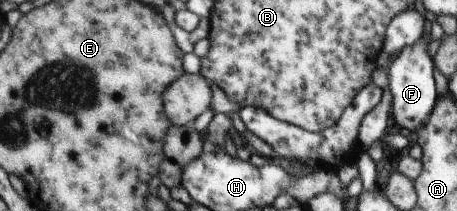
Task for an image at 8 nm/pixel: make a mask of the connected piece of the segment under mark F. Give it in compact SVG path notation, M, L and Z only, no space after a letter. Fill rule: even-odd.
M421 40L404 46L388 68L387 87L391 93L389 111L394 123L404 129L418 129L427 120L434 101L437 101L432 81L432 58L426 53L426 46Z

